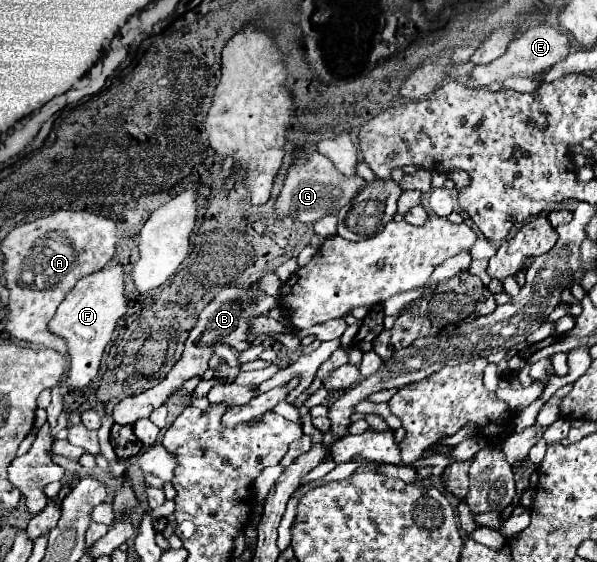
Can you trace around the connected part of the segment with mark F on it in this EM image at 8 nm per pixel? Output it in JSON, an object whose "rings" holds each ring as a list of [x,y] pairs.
{"rings":[[[117,263],[97,273],[91,273],[89,277],[83,277],[73,287],[73,291],[61,301],[55,317],[49,321],[49,329],[53,335],[61,337],[67,343],[67,355],[71,363],[67,371],[69,391],[83,389],[95,379],[105,345],[111,341],[117,321],[119,317],[125,315],[125,311],[127,311],[127,297],[123,285],[123,267]]]}

